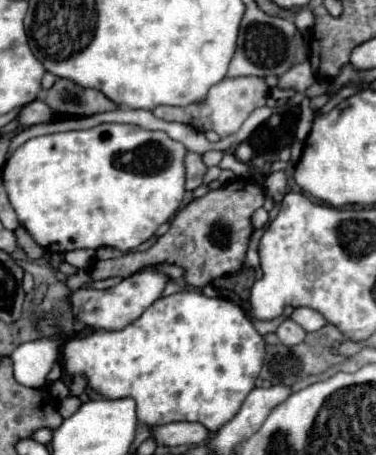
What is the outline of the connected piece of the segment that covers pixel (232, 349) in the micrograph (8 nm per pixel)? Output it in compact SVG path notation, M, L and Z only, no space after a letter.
M180 291L160 297L142 317L120 331L94 329L86 337L68 339L62 347L62 367L70 377L86 375L88 387L104 399L132 397L136 401L138 423L152 427L172 421L192 421L216 433L238 413L242 401L252 391L262 369L264 347L264 339L256 333L240 305L222 297L206 297L200 291Z

